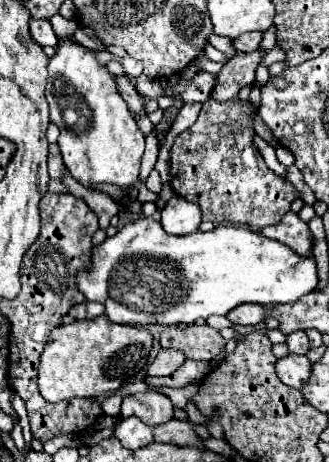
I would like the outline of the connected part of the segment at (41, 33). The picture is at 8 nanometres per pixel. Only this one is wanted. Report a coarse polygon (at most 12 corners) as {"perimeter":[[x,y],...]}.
{"perimeter":[[31,20],[31,36],[41,46],[57,46],[51,22]]}

